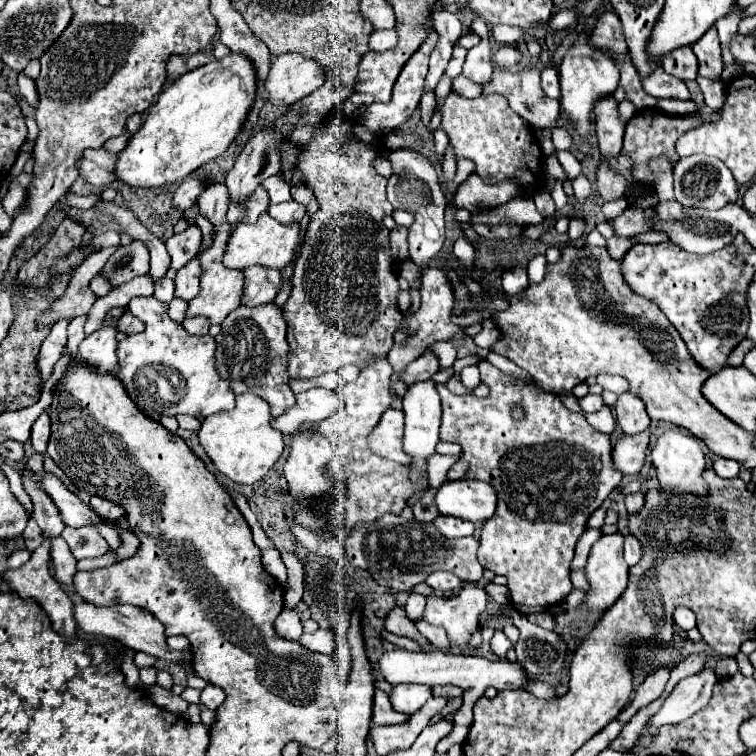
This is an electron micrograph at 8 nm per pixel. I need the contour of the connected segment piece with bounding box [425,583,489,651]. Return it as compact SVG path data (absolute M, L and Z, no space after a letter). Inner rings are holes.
M465 583L457 597L443 599L437 595L427 597L425 621L431 625L445 627L453 649L459 651L467 647L471 633L479 625L479 617L485 611L489 595L477 583Z

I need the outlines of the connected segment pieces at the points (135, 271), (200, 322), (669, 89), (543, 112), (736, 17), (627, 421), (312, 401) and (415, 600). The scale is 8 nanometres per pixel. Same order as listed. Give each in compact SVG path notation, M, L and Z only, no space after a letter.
M133 239L131 245L119 245L115 255L109 257L107 265L103 267L103 273L111 279L111 283L123 285L129 279L137 275L149 273L149 249L145 243Z
M185 317L183 327L185 327L191 335L205 335L205 333L209 333L211 323L209 323L209 319L205 319L205 317Z
M661 65L643 79L643 89L657 99L689 99L687 85L681 79L665 73Z
M493 69L489 83L483 85L483 95L489 95L489 93L501 93L501 95L505 95L509 99L511 109L517 115L521 115L525 121L529 121L533 127L537 127L537 129L543 129L543 127L551 128L553 133L552 142L556 151L569 150L572 145L570 134L567 130L561 130L562 132L560 132L556 125L557 117L560 117L561 113L560 102L557 99L545 97L545 93L541 91L539 75L541 75L539 69L525 69L525 71L515 71L515 73Z
M737 7L735 13L731 13L729 17L717 21L717 31L719 31L719 39L721 39L721 47L723 47L723 59L725 59L725 63L735 61L733 55L729 53L729 41L731 41L733 35L737 33L737 25L739 25L739 21L743 19L743 11L745 11L743 7Z
M629 391L617 399L615 413L617 413L617 423L625 435L633 435L649 427L649 415L645 411L645 405L641 403L641 399L637 399L637 395Z
M315 387L297 395L295 407L287 409L281 417L277 417L273 421L273 427L285 431L285 435L293 435L293 431L301 423L305 421L319 423L333 415L337 409L341 409L341 395L337 395L337 391Z
M411 593L409 599L407 599L407 605L405 605L407 617L409 617L411 621L419 621L421 615L423 615L423 609L425 609L425 595L421 595L421 593Z

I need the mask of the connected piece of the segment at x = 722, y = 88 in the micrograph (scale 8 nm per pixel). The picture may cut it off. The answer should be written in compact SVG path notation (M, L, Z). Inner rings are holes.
M697 76L697 83L703 93L704 102L715 112L719 110L727 98L727 88L721 80L711 80Z

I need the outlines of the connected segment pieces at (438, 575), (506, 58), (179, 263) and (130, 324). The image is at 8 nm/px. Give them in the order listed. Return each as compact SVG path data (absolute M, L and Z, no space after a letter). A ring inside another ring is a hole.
M435 571L427 577L427 585L431 585L435 591L455 591L463 585L461 579L457 579L457 575L449 573L449 571Z
M501 47L495 55L495 63L497 67L501 69L507 69L507 67L513 67L521 61L521 51L517 47Z
M191 225L187 231L177 233L167 239L167 251L171 255L170 268L181 269L189 259L199 255L201 231L197 225Z
M129 311L119 319L117 323L117 329L123 331L125 335L133 335L133 333L141 333L145 329L145 323L139 321L135 315L131 315Z

